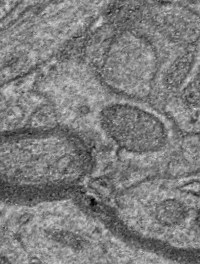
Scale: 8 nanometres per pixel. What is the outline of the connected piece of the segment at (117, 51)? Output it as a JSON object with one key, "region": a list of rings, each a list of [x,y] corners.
{"region":[[[123,27],[112,42],[103,65],[97,70],[103,83],[115,92],[147,100],[157,70],[156,52],[147,40],[134,34],[128,27]]]}

